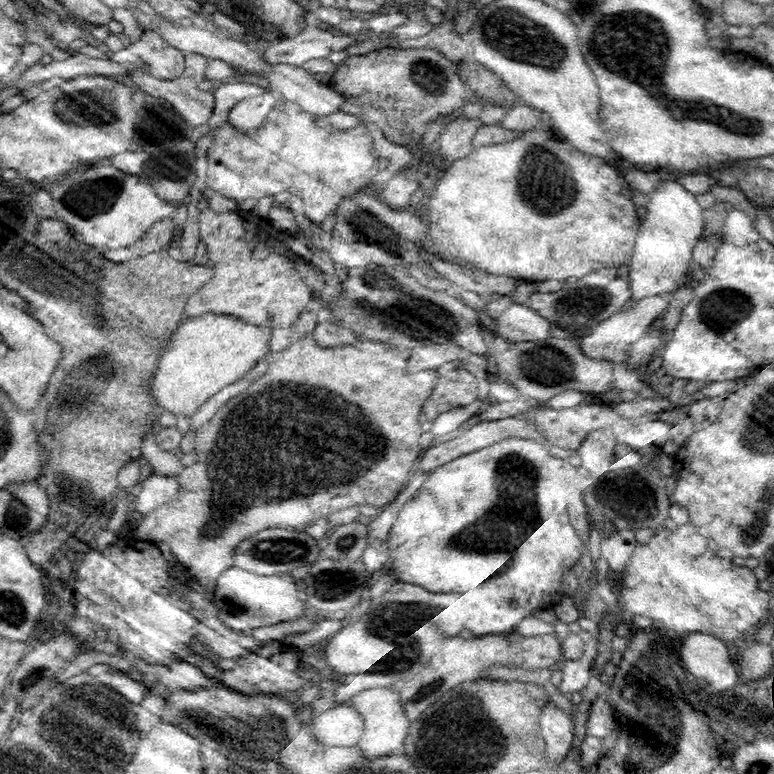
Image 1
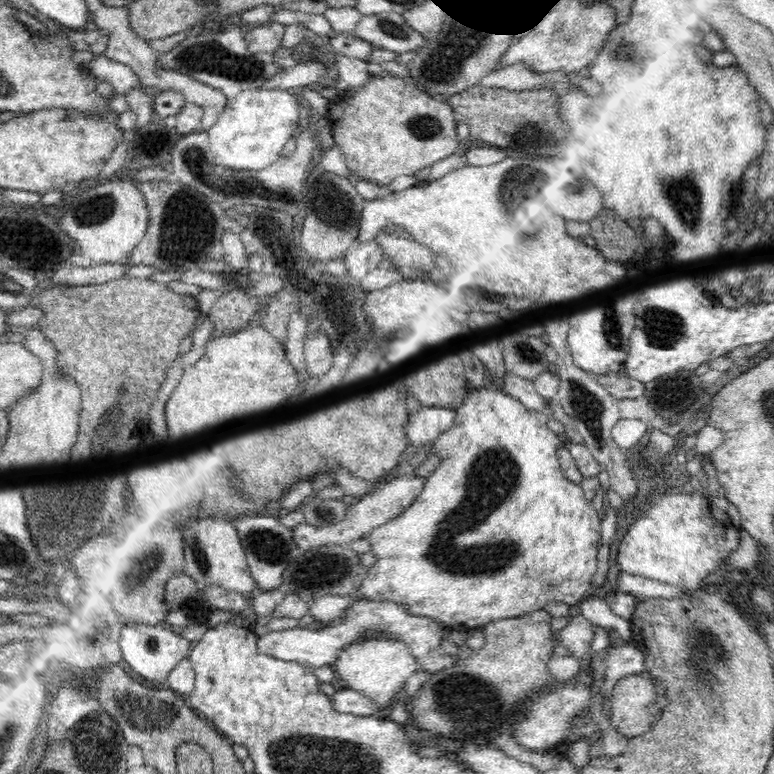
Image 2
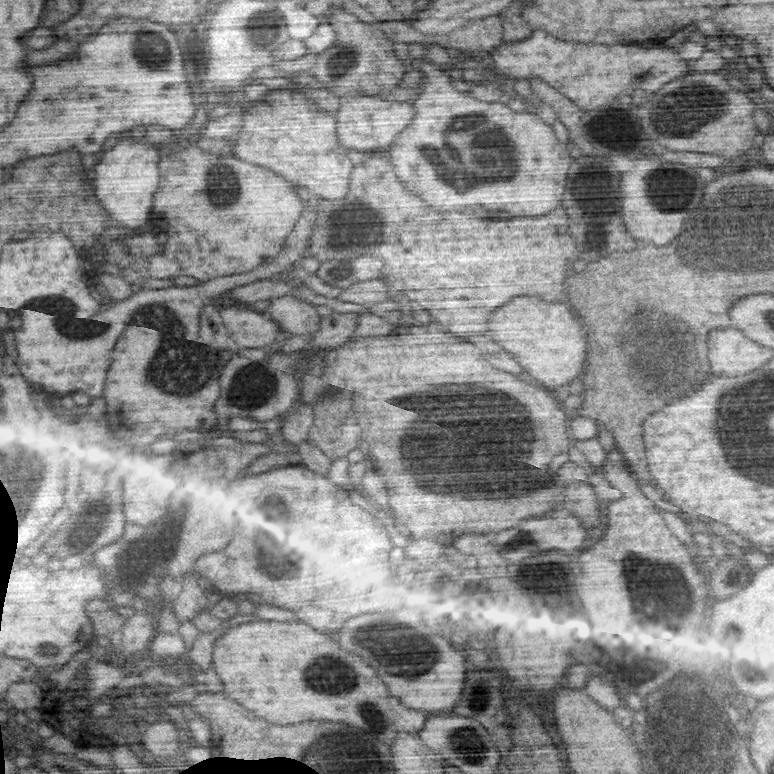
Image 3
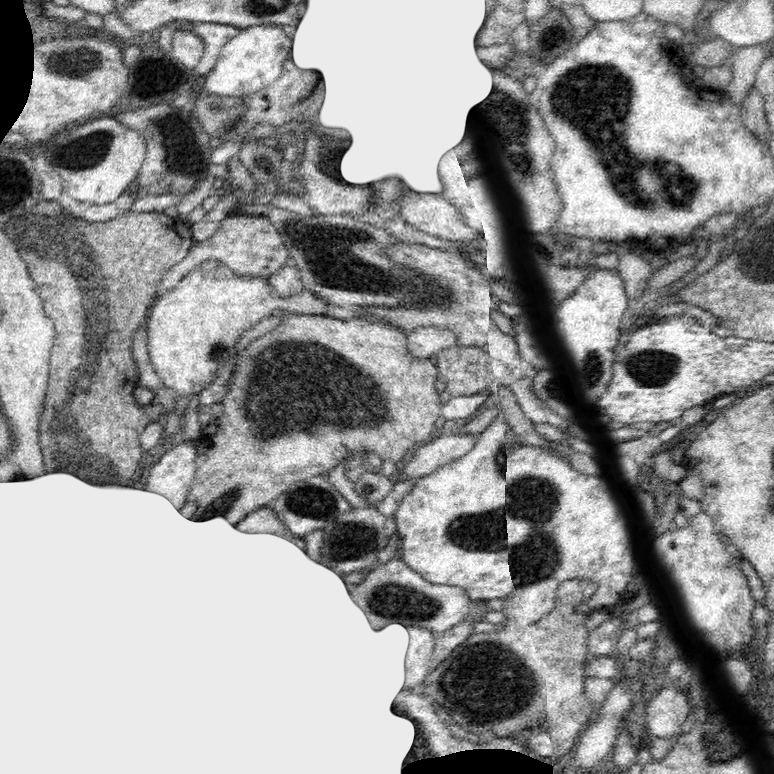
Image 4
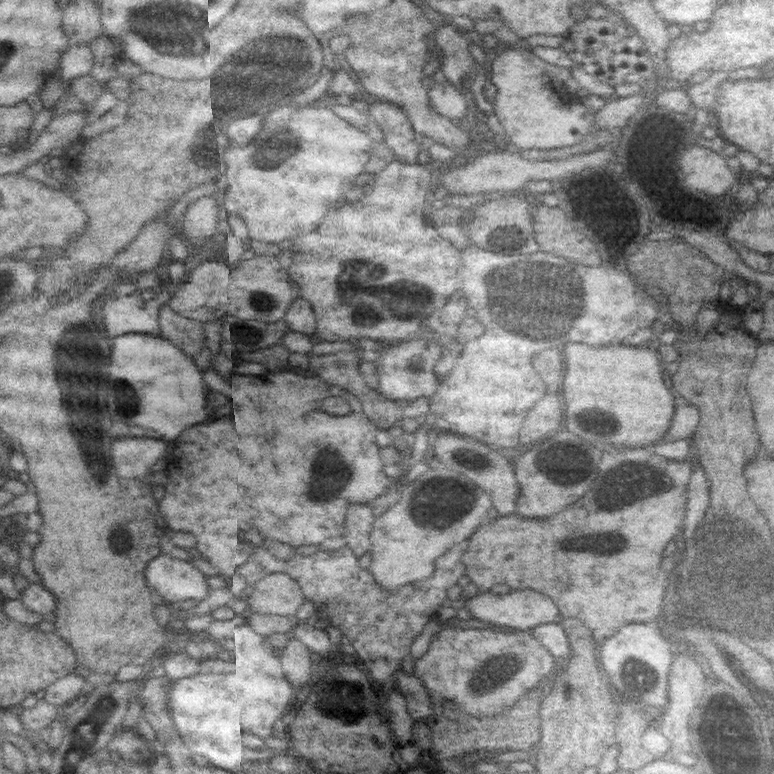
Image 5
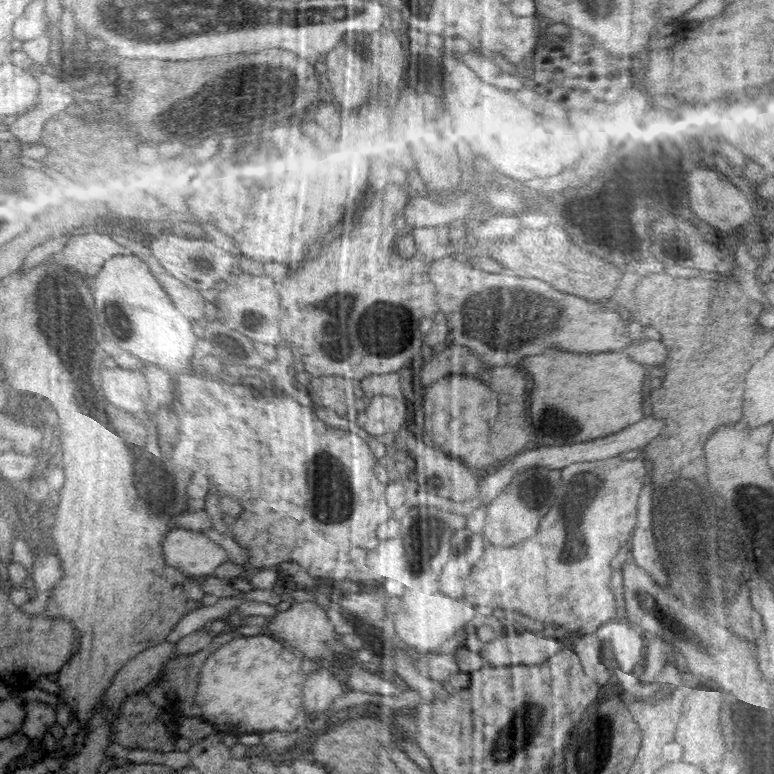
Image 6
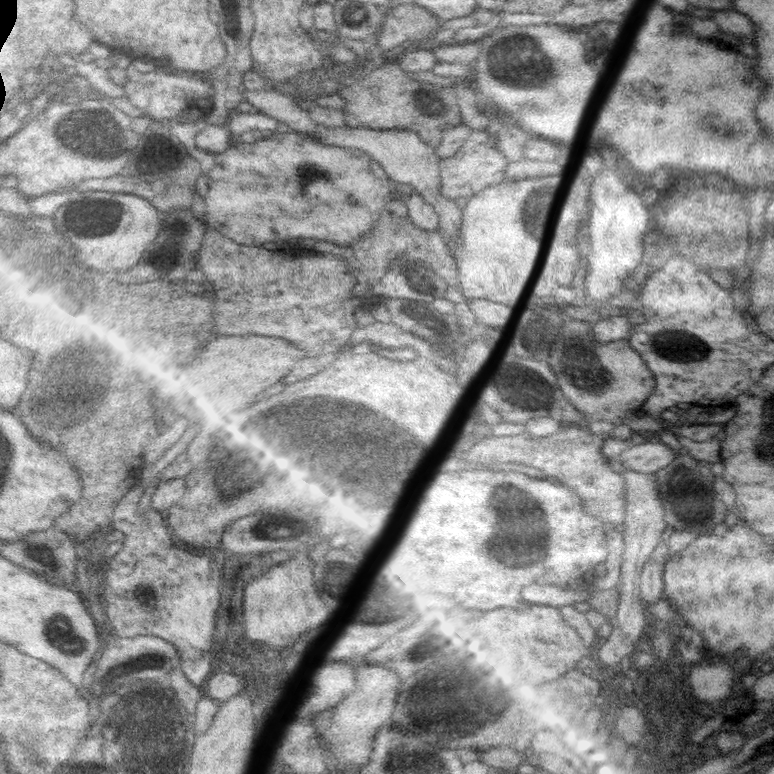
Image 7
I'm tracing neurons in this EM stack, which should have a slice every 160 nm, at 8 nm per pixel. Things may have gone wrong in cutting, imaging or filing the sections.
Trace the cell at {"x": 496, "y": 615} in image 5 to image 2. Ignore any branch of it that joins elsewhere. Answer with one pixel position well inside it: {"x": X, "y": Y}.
{"x": 315, "y": 649}

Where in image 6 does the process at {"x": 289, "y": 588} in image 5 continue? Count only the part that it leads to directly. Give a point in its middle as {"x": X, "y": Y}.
{"x": 303, "y": 627}

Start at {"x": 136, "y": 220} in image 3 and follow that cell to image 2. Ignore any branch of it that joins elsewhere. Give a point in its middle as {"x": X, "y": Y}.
{"x": 600, "y": 321}

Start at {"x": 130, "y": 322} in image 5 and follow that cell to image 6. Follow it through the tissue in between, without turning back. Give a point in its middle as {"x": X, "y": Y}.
{"x": 85, "y": 255}

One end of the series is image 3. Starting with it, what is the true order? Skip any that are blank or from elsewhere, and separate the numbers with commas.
3, 7, 1, 4, 2, 6, 5

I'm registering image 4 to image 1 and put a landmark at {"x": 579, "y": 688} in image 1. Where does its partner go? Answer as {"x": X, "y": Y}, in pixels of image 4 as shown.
{"x": 649, "y": 690}

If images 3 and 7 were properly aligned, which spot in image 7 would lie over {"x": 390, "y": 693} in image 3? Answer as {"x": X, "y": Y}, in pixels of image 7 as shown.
{"x": 389, "y": 645}

